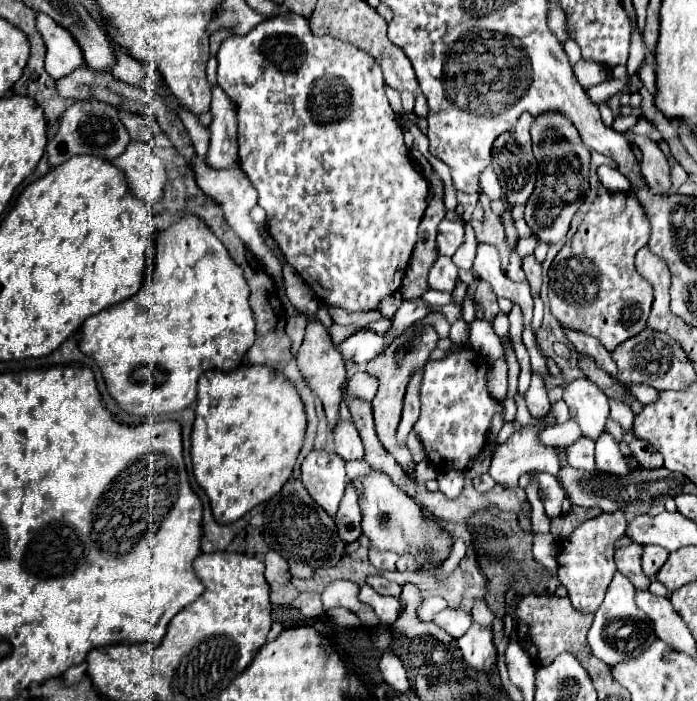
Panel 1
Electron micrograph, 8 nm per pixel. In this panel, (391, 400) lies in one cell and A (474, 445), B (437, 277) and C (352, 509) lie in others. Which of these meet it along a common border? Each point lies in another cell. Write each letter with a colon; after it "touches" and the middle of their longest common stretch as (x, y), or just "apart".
A: touches (425, 365)
B: apart
C: apart

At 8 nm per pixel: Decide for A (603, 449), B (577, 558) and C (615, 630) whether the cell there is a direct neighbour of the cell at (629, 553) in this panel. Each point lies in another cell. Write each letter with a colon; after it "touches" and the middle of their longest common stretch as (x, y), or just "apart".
A: apart
B: touches (614, 561)
C: touches (628, 579)

